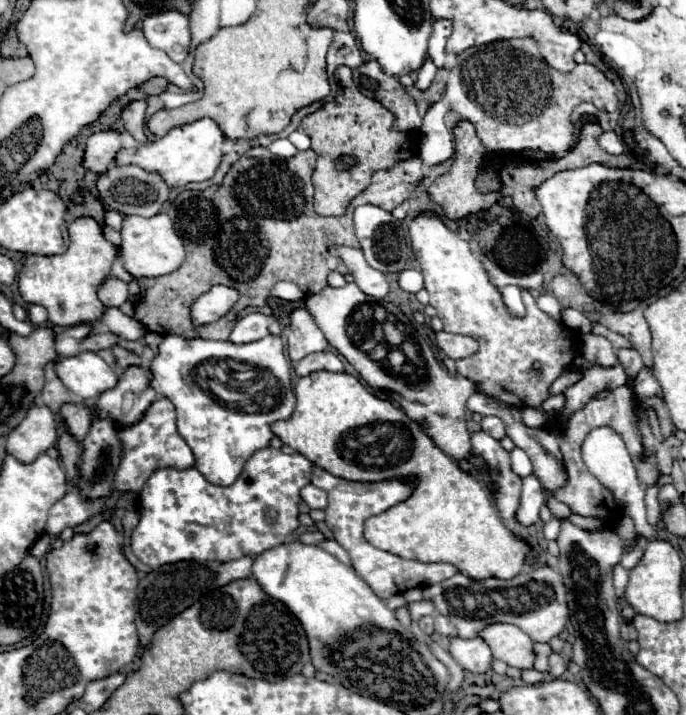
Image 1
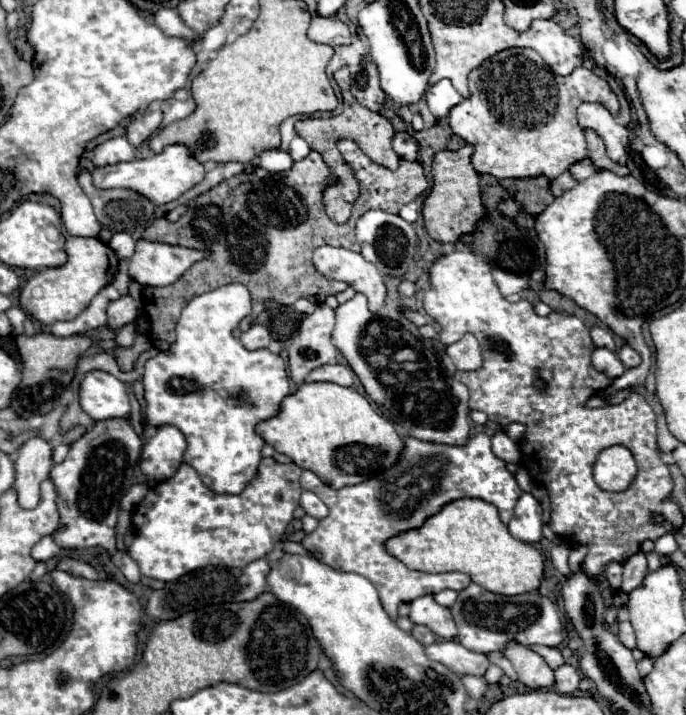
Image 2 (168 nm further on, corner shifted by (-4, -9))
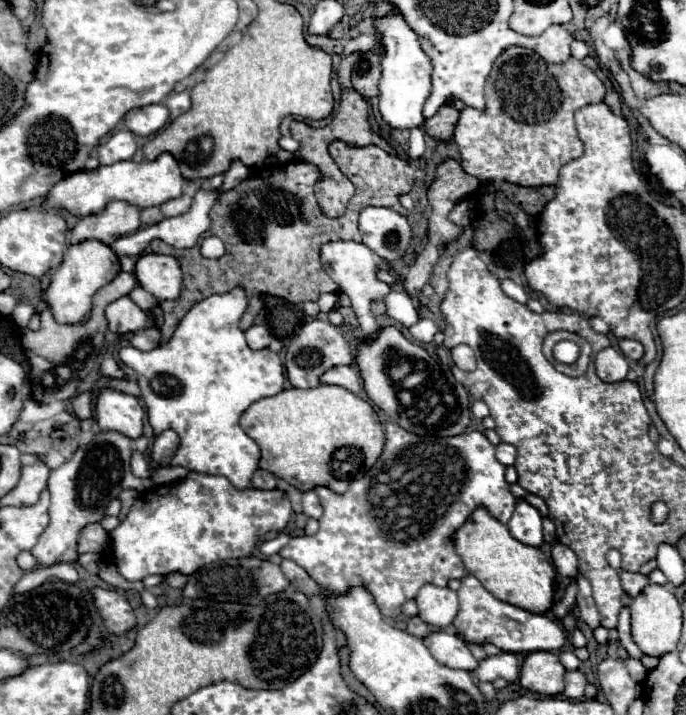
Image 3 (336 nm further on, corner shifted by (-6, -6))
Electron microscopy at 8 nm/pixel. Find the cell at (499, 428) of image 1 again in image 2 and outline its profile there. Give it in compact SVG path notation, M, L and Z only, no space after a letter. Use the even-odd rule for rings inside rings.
M495 433L493 435L493 453L507 461L507 463L519 463L521 461L521 453L519 453L519 445L515 441L511 441L505 433Z

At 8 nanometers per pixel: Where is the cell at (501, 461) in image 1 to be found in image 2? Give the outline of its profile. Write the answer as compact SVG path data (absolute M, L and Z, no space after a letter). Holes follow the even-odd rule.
M479 433L475 437L469 439L467 445L463 447L453 447L453 445L437 445L437 443L425 443L419 439L405 439L405 449L401 453L399 465L397 465L397 477L389 477L389 479L371 479L359 485L351 485L351 487L343 487L343 489L331 489L329 485L325 485L313 471L303 471L301 475L301 487L307 491L313 491L321 497L321 501L329 507L329 515L325 519L319 521L319 527L309 533L303 539L303 545L307 549L319 549L319 561L327 563L333 569L341 569L341 571L351 571L351 573L359 573L365 579L369 579L375 589L379 591L379 599L381 605L385 609L385 613L391 619L397 619L397 607L399 603L411 603L413 599L421 597L421 595L433 595L439 593L443 589L455 589L461 591L465 589L471 579L467 579L465 573L439 573L439 575L431 575L431 573L421 573L421 571L411 571L407 569L399 559L391 557L385 549L383 543L385 539L397 535L403 529L411 529L411 527L419 527L423 525L423 521L431 515L435 515L445 503L461 499L461 497L477 497L483 501L489 501L491 505L497 507L501 521L507 525L509 519L513 517L513 509L517 499L521 497L521 489L515 481L515 477L507 471L505 461L499 459L493 451L491 451L491 439L485 433Z

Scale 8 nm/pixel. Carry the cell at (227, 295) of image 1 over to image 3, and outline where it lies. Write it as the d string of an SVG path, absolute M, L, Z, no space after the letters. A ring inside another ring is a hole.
M235 288L225 294L213 294L201 302L197 302L185 318L179 322L175 334L169 342L143 352L137 348L121 348L119 358L123 364L137 372L137 382L141 388L141 398L147 406L149 424L155 434L163 430L175 430L181 438L181 444L171 460L171 466L185 466L187 470L195 470L201 474L221 474L229 478L229 482L237 490L249 488L249 480L257 470L261 450L259 446L241 430L239 416L259 398L275 396L283 390L283 366L275 352L269 348L251 350L245 342L243 332L239 330L239 320L247 308L247 296L243 288Z

